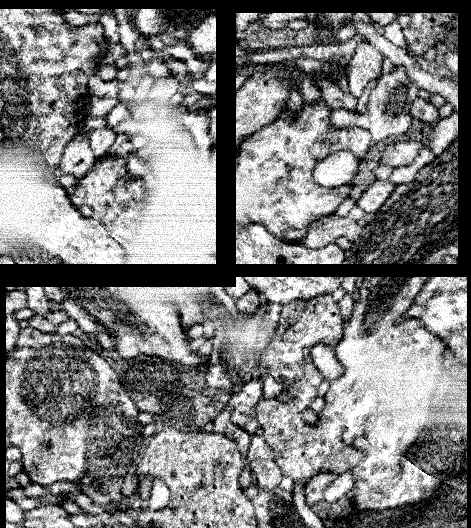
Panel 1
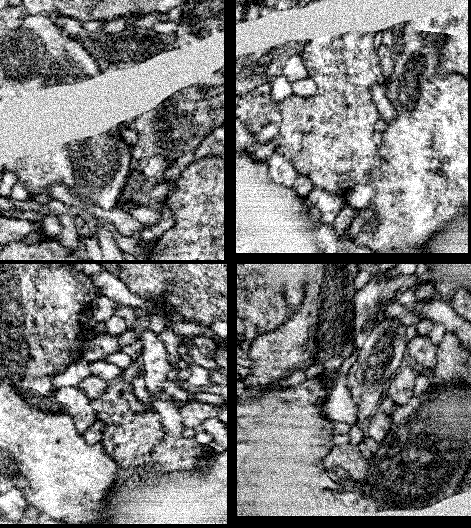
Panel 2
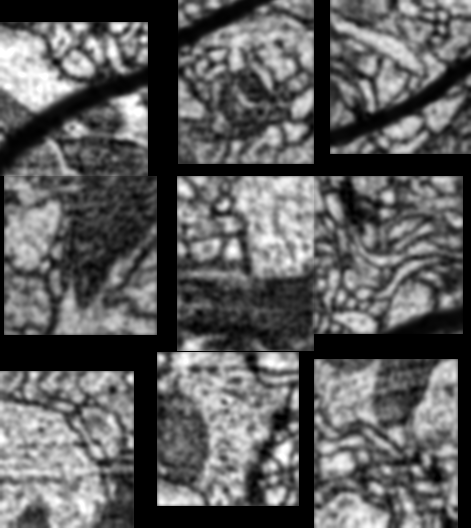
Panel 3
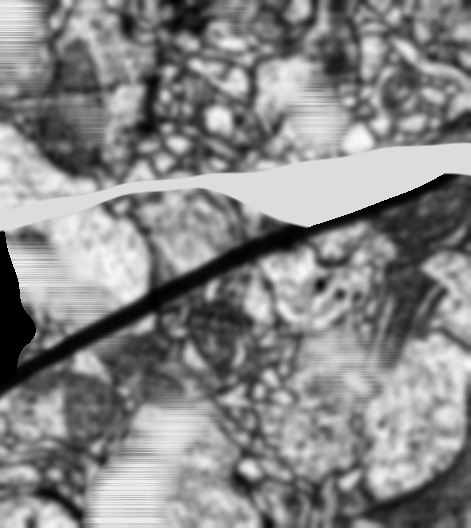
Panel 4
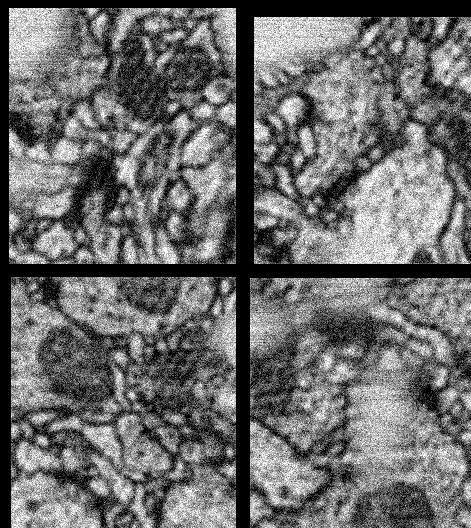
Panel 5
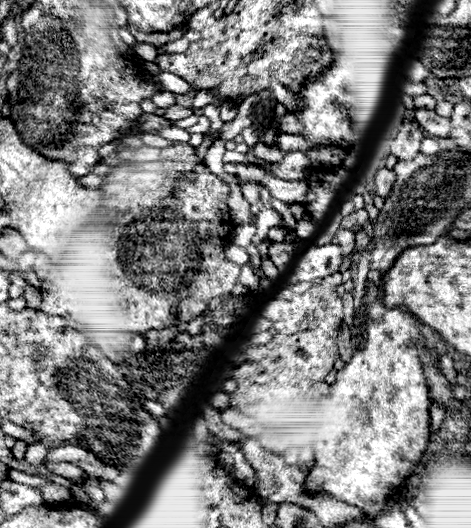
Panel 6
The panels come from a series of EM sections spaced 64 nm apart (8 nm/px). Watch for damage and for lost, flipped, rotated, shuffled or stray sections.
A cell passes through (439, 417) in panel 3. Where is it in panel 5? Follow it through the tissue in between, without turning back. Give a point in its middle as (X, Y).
(204, 525)

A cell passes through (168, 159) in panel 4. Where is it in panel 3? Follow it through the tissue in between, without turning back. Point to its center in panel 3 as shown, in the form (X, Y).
(276, 496)

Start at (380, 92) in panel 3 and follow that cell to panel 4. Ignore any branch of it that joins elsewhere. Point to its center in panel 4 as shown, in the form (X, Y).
(373, 50)

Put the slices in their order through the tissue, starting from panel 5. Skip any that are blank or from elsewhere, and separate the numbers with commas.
5, 6, 2, 4, 1, 3

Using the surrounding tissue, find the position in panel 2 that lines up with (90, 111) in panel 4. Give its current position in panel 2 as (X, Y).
(13, 331)

